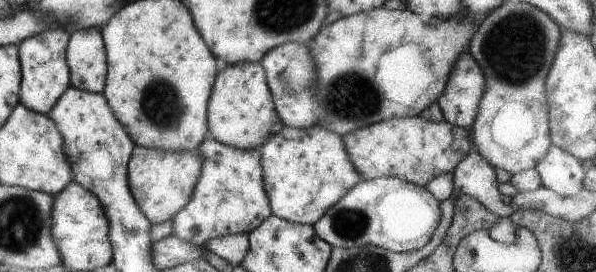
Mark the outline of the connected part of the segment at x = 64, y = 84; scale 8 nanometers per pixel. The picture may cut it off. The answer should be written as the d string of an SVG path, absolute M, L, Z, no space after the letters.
M57 27L31 35L19 43L19 61L22 69L20 103L27 109L48 115L53 105L71 86L67 57L69 38L68 31Z

